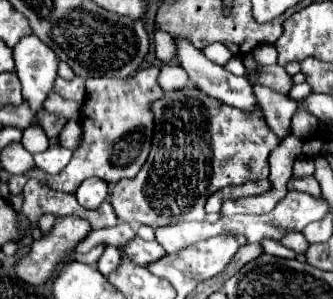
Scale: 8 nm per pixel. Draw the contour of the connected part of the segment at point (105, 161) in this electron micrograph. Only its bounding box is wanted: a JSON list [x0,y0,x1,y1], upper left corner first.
[28,66,164,194]

